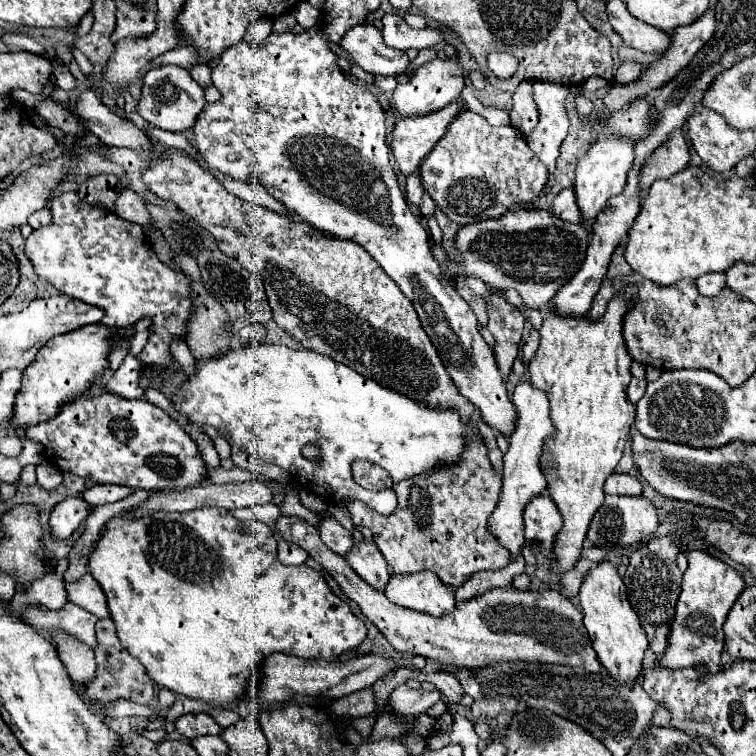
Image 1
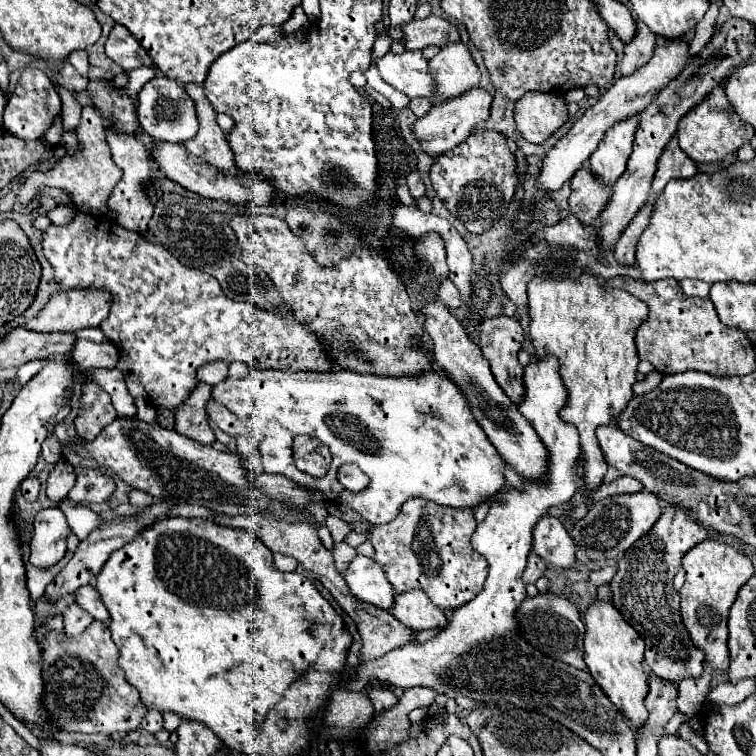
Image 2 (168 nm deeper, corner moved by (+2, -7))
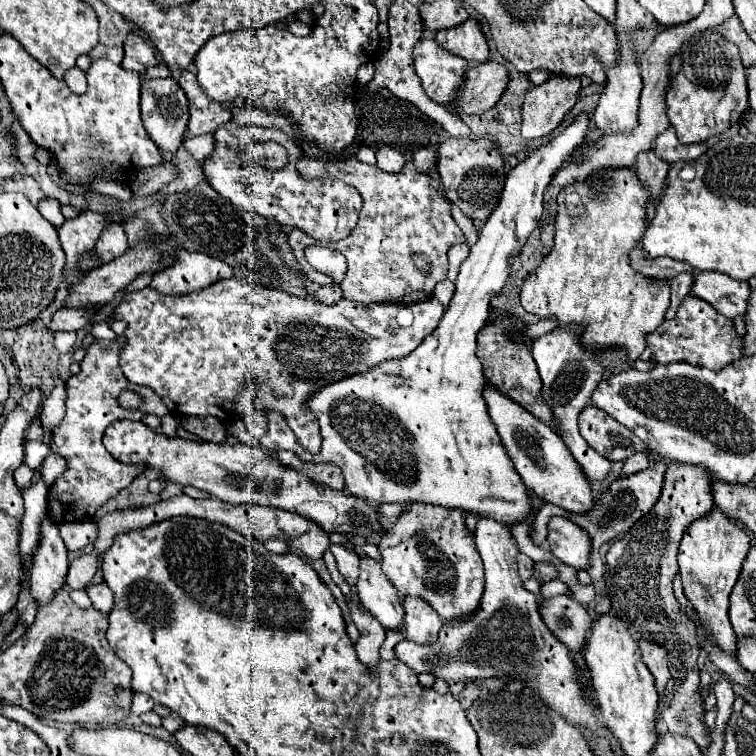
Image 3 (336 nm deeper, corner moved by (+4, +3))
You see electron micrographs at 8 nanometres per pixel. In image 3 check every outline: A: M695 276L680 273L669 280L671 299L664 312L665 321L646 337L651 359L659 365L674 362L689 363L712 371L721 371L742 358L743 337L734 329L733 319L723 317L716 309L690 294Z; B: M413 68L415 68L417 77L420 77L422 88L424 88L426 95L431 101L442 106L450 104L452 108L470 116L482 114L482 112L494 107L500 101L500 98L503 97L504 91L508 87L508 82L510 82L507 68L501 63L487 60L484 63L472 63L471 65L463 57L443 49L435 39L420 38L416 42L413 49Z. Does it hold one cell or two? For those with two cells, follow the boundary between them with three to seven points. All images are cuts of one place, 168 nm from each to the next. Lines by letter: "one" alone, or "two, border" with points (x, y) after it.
A: two, border (689, 293), (679, 303), (675, 315), (670, 320), (665, 320)
B: two, border (470, 64), (463, 78), (458, 96), (450, 104)

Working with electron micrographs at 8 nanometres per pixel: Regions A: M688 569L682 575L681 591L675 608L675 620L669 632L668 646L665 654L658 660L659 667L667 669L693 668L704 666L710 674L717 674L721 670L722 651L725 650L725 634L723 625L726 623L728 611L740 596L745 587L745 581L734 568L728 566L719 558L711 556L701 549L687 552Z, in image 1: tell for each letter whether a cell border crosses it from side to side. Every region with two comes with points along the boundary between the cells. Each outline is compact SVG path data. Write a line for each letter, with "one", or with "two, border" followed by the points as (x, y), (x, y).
A: one

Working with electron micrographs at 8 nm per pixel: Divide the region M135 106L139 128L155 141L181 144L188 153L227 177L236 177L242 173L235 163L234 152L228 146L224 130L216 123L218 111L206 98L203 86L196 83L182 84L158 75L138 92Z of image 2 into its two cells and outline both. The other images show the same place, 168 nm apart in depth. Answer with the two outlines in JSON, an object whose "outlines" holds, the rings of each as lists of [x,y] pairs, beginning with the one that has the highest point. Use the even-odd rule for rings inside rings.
{"outlines":[[[[161,75],[148,81],[138,92],[136,106],[137,123],[155,141],[184,144],[198,134],[199,121],[195,103],[184,90],[185,84]]],[[[187,83],[184,86],[187,95],[195,103],[197,119],[199,121],[198,134],[194,139],[185,141],[183,147],[195,158],[202,159],[207,166],[215,167],[227,177],[236,177],[241,174],[235,163],[234,152],[228,146],[226,134],[216,123],[217,110],[212,107],[210,100],[204,94],[203,86],[196,83]]]]}

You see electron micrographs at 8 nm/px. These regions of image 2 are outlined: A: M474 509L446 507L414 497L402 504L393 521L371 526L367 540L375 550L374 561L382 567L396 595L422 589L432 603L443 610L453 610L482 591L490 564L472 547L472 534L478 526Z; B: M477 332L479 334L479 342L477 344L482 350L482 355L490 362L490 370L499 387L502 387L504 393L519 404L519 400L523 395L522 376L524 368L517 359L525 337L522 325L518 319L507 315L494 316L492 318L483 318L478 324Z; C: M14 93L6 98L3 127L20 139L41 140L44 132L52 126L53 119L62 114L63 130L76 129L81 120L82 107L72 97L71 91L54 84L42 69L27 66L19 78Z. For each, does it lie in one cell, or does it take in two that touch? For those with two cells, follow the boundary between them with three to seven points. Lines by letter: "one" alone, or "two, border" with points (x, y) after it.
A: one
B: one
C: two, border (57, 85), (56, 89), (61, 102), (61, 113)

